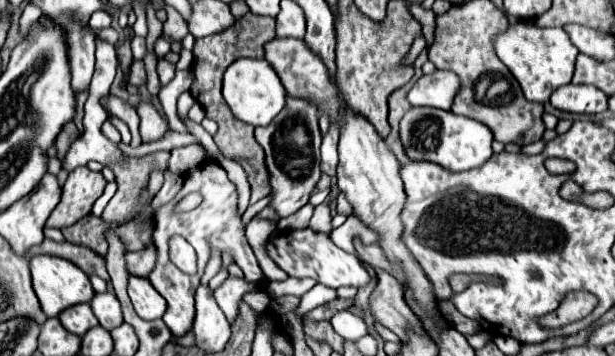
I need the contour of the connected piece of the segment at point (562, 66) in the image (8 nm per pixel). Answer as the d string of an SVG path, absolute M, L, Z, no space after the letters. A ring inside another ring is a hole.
M526 21L508 25L506 31L498 33L492 39L492 45L498 59L510 69L510 73L520 83L524 97L534 103L546 103L558 87L568 85L572 81L576 55L580 53L564 29L542 29Z

